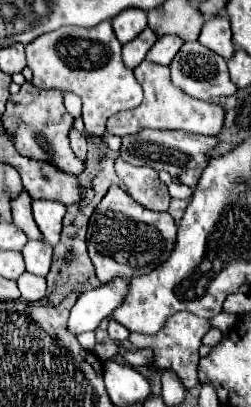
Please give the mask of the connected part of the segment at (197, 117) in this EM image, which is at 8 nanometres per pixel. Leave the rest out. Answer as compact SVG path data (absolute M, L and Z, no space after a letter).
M141 62L135 70L137 82L143 86L145 98L139 108L133 110L123 110L113 114L107 120L107 132L117 134L117 136L127 136L127 134L137 134L139 130L145 128L157 128L157 130L185 130L193 134L203 134L203 136L217 136L219 130L223 128L225 120L225 110L217 102L203 102L197 98L187 96L183 90L179 90L169 76L167 66L159 66L153 62Z

